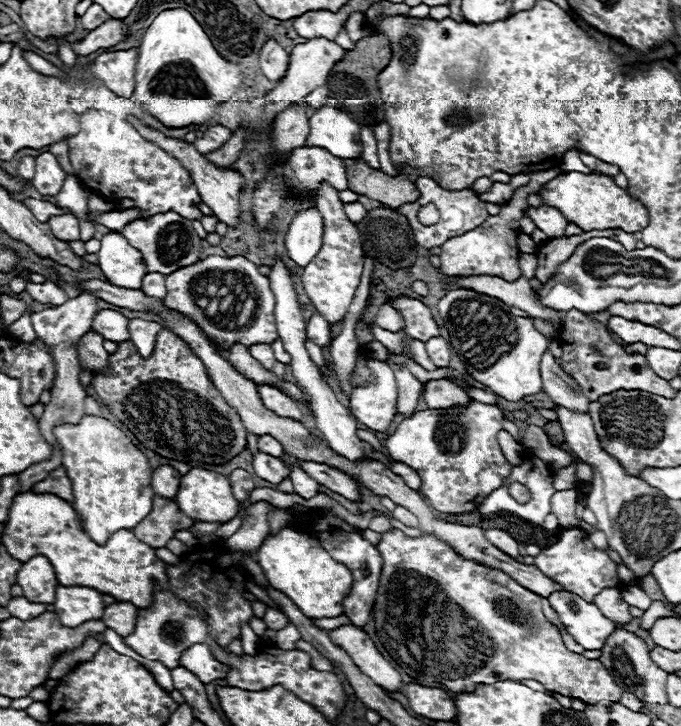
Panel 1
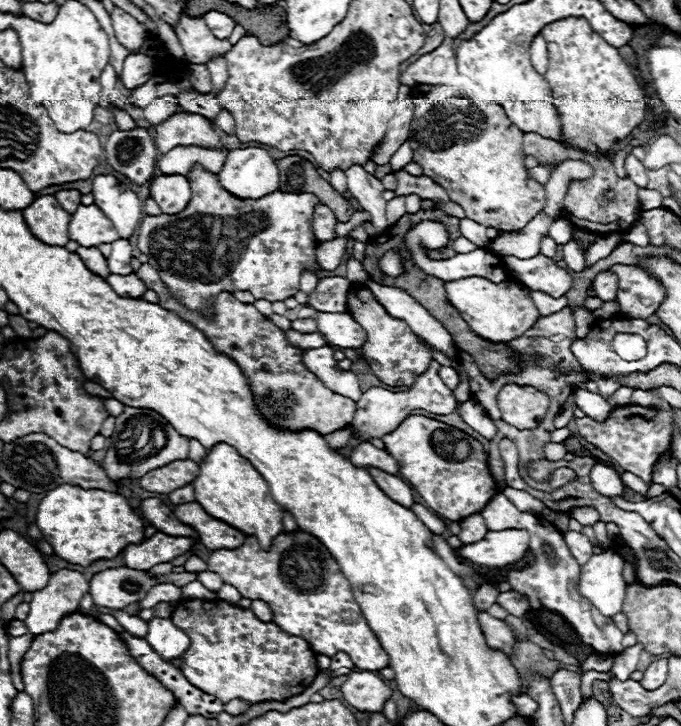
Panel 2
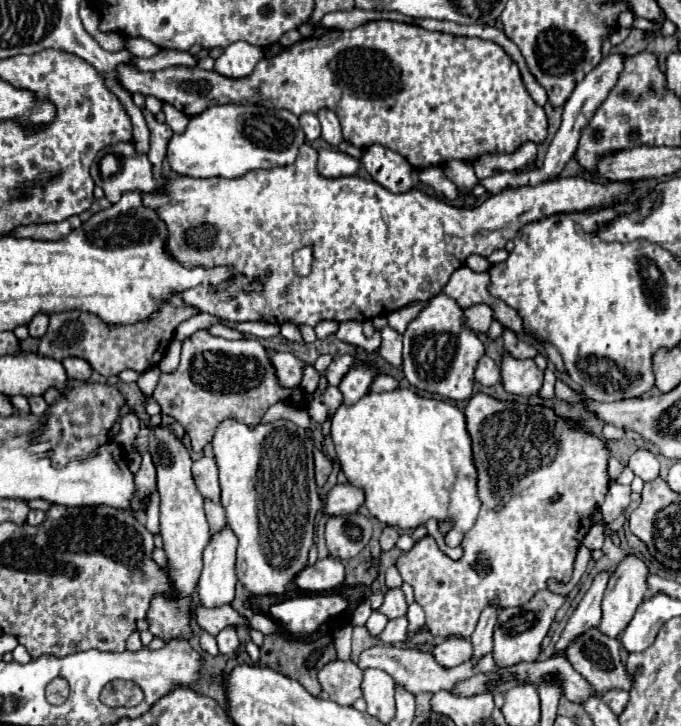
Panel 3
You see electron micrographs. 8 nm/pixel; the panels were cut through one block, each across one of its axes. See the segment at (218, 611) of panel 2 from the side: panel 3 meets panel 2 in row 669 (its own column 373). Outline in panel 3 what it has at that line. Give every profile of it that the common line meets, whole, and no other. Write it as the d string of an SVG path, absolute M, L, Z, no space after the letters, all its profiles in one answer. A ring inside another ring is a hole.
M304 142L298 158L288 166L256 172L250 170L238 178L164 178L156 192L142 194L142 204L152 208L166 224L168 240L164 248L168 256L184 264L184 268L196 268L196 264L204 268L228 264L228 268L236 268L236 272L244 278L260 276L260 292L248 292L246 288L240 288L240 284L232 284L232 292L228 292L228 296L220 296L220 292L212 292L212 288L200 284L178 292L186 304L232 322L260 320L274 324L292 322L296 326L316 326L322 320L366 322L374 316L386 316L394 310L426 302L444 288L452 272L462 266L470 254L490 256L494 250L504 248L524 224L558 212L588 210L606 206L614 200L626 200L632 188L632 180L600 184L592 178L570 176L540 182L536 186L506 188L476 206L454 206L418 188L394 194L378 182L360 176L324 178L318 172L318 150ZM304 246L312 246L314 250L312 270L308 276L296 276L292 268L292 252Z

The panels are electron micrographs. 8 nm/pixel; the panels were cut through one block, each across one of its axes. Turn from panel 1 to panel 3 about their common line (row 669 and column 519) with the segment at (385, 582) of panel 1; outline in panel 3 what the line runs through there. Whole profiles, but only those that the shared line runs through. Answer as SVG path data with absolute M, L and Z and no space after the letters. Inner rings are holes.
M474 394L466 408L464 408L464 416L466 416L466 428L468 428L468 434L470 434L470 440L472 440L472 454L474 454L474 464L476 464L476 472L478 472L478 496L480 496L480 502L482 502L482 508L480 508L480 514L476 518L476 524L464 534L464 540L462 540L462 558L458 560L452 560L450 556L446 556L436 540L432 536L424 536L422 540L418 540L414 544L412 550L404 552L396 566L400 570L400 576L404 582L412 584L414 588L414 598L416 602L424 608L426 612L426 626L428 630L434 634L434 636L462 636L462 638L468 638L474 628L476 628L476 622L478 622L478 616L480 612L484 610L486 604L494 604L498 608L506 608L506 606L522 606L526 604L536 592L540 590L546 590L546 580L548 578L558 578L562 582L568 582L572 578L572 570L574 570L574 560L576 560L576 552L586 536L586 532L590 530L592 526L592 518L594 518L594 512L596 508L600 508L600 504L604 502L606 494L608 494L608 488L610 488L610 476L608 476L608 460L610 460L610 448L606 446L604 440L600 440L596 434L588 432L584 428L584 422L582 420L570 420L570 418L562 418L554 412L554 408L548 408L544 404L522 404L522 402L514 402L514 400L498 400L498 398L492 398L488 394Z

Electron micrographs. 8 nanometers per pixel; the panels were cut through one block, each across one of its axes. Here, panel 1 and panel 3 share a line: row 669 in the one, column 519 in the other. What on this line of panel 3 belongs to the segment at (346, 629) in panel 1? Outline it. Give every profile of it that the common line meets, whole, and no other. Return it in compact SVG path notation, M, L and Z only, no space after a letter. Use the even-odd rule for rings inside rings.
M504 352L500 370L504 390L510 394L532 396L542 386L544 376L542 370L534 364L534 360L516 360L514 356L508 356L508 352Z

